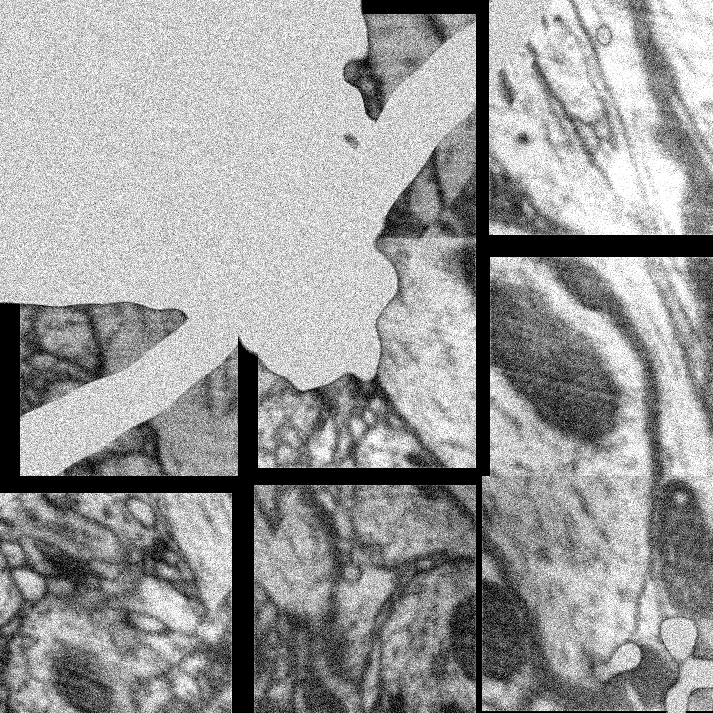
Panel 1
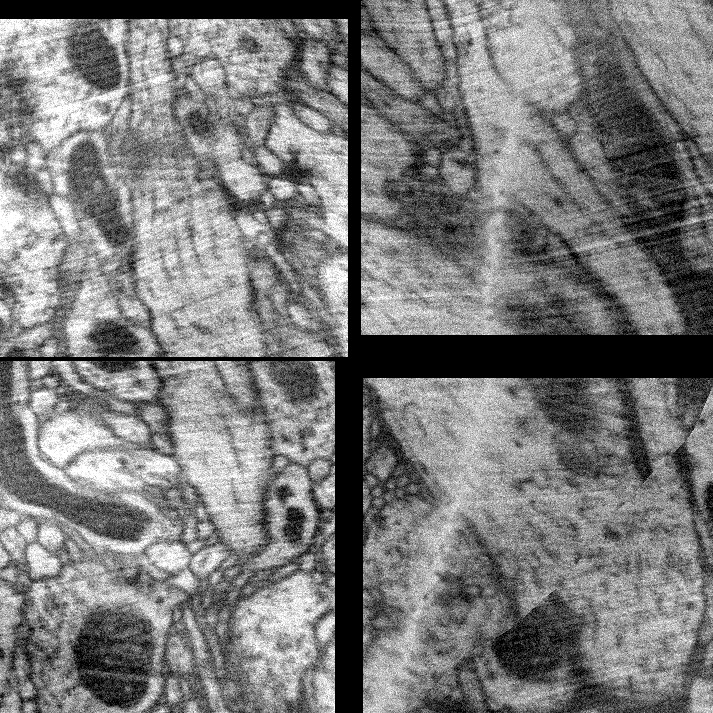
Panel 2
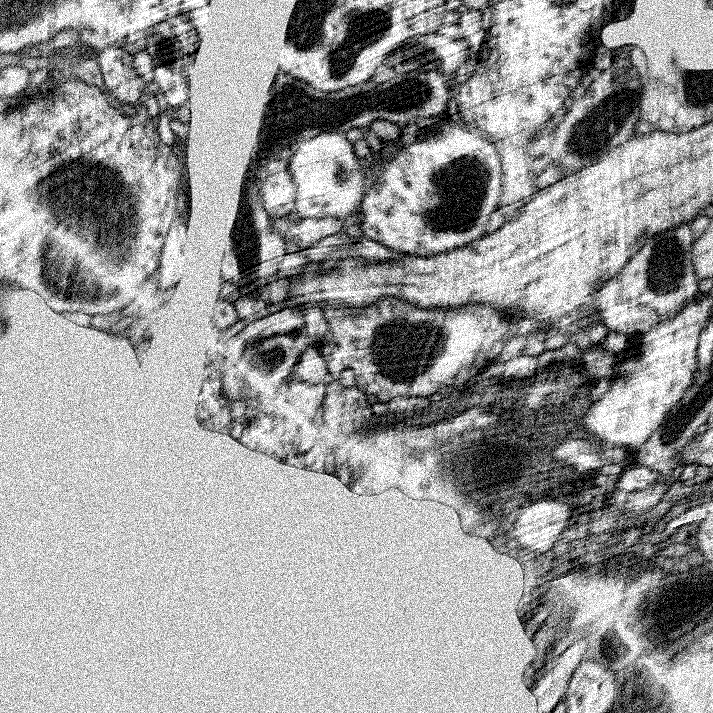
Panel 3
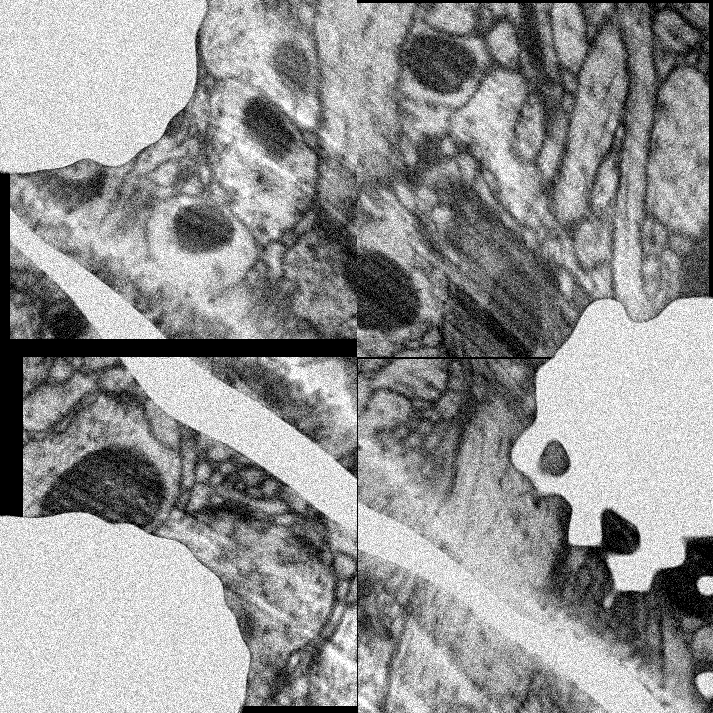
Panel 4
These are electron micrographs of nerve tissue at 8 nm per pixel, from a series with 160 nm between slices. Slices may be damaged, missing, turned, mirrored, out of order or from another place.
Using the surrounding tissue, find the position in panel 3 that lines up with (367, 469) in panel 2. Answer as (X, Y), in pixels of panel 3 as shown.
(335, 392)

